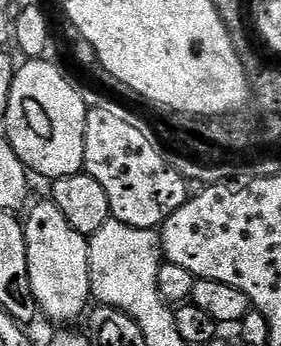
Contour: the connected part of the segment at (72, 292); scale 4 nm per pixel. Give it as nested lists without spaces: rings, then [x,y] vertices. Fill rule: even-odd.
[[[52,201],[37,203],[31,207],[28,208],[29,216],[24,216],[23,222],[27,237],[27,265],[31,273],[31,289],[35,293],[35,301],[40,314],[61,323],[57,325],[76,324],[73,322],[81,314],[81,318],[86,314],[91,303],[87,265],[88,238],[71,229],[67,217],[59,213]]]

